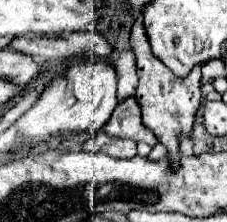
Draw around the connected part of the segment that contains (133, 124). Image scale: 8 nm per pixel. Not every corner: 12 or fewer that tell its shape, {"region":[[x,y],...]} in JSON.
{"region":[[133,96],[125,98],[101,128],[107,136],[157,144],[141,124]]}

